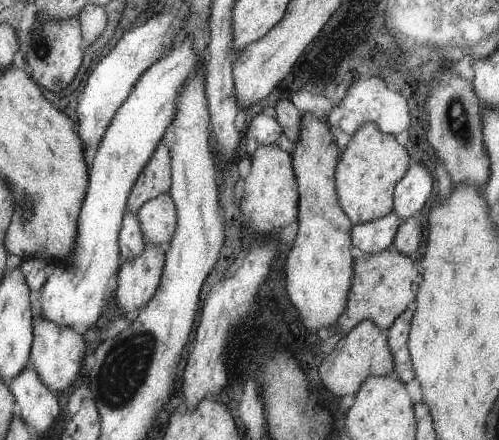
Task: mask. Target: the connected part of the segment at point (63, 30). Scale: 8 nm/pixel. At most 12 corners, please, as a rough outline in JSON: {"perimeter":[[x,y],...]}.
{"perimeter":[[35,19],[25,56],[49,94],[81,68],[81,21]]}

